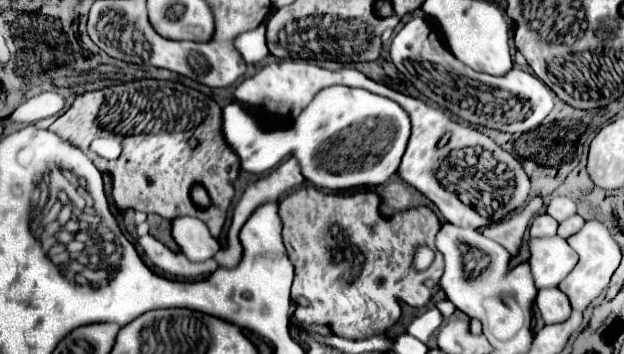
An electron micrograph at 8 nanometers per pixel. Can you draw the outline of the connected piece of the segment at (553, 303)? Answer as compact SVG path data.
M541 289L537 293L535 303L537 303L537 309L541 311L541 315L543 315L547 325L561 323L561 321L569 319L569 315L571 315L569 299L559 289Z

